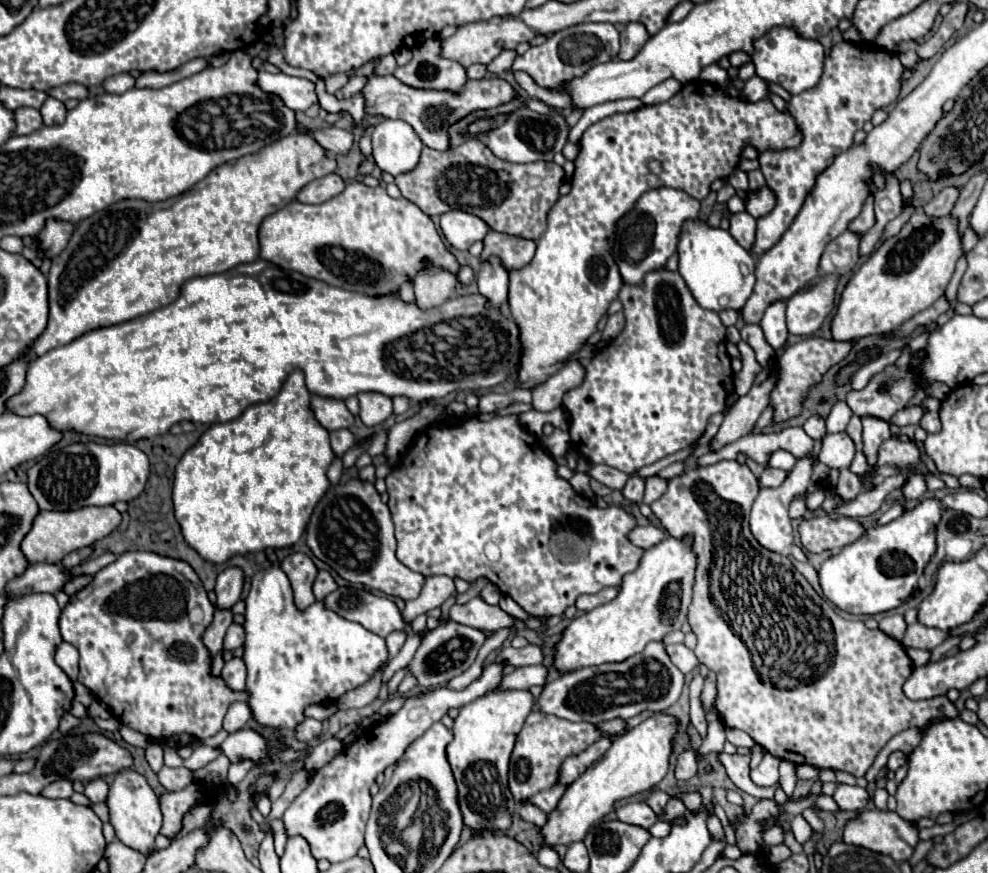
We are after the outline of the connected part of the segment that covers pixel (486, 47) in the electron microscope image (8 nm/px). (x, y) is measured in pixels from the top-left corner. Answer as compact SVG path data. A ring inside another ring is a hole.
M503 16L503 18L491 18L487 22L475 22L475 24L465 24L457 28L457 32L443 40L443 56L455 62L461 62L465 68L471 64L489 64L495 56L501 54L501 50L513 50L519 42L529 42L535 36L535 30L523 22L517 16Z

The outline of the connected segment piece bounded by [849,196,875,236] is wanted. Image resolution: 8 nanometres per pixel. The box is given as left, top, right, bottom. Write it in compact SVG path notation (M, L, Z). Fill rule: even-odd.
M867 196L865 204L863 204L863 208L861 208L861 212L859 212L859 216L857 216L855 220L851 220L849 230L855 232L857 236L863 236L869 228L873 228L873 224L875 224L875 214L873 214L873 196Z

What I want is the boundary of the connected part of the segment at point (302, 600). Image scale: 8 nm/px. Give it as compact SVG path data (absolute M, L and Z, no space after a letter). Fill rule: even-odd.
M295 552L295 554L289 554L281 562L281 570L287 574L287 578L291 582L297 608L303 610L303 608L311 606L315 602L311 586L313 586L315 576L317 576L317 566L313 564L313 560L307 554Z

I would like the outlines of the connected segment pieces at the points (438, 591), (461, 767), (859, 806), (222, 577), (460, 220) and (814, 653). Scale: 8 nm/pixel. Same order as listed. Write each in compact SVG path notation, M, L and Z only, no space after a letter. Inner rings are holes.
M429 576L421 588L421 594L415 600L409 600L405 610L403 610L403 618L407 622L415 620L415 616L441 606L451 594L455 594L455 584L449 576Z
M495 690L459 710L453 726L453 742L447 746L447 758L459 786L459 804L465 826L475 830L507 830L515 800L507 788L509 756L525 718L535 706L529 690Z
M839 784L835 794L833 794L833 800L837 802L837 806L841 810L863 810L867 800L869 800L869 794L865 788L861 786L849 786L849 784Z
M233 566L233 568L223 570L219 574L217 586L215 586L215 594L217 594L215 608L231 610L233 604L239 602L241 590L243 590L243 572L241 572L241 568Z
M451 210L445 212L439 220L441 232L445 234L447 242L455 248L455 250L469 250L469 246L477 240L483 240L485 234L489 232L487 224L473 216L467 214L463 210Z
M721 460L717 464L711 466L697 466L697 468L689 468L683 474L669 478L667 480L667 492L651 504L653 514L659 518L661 526L675 538L693 534L695 536L695 544L693 550L697 554L697 578L695 578L695 588L693 588L693 602L689 606L689 624L693 634L697 636L697 648L695 648L695 656L699 658L701 664L709 666L709 670L717 672L717 708L719 714L723 714L723 722L729 728L737 728L747 732L761 748L765 748L769 754L781 758L781 760L789 760L793 764L811 764L819 770L823 768L831 768L831 770L843 770L849 772L853 776L865 776L865 772L871 768L873 760L877 758L877 754L881 752L881 748L899 732L913 728L913 726L925 726L929 720L935 720L939 716L947 716L947 718L955 718L957 710L955 706L947 700L947 696L937 696L931 700L909 700L901 686L905 684L907 676L911 676L913 672L913 662L907 656L907 652L903 650L903 646L893 640L891 636L883 634L881 630L869 630L863 622L855 622L855 620L845 620L839 614L833 612L833 606L821 598L811 584L795 570L795 566L791 564L791 560L783 554L765 550L751 534L749 530L749 512L751 506L755 502L759 494L759 484L757 478L753 476L753 472L745 466L739 464L737 460Z

